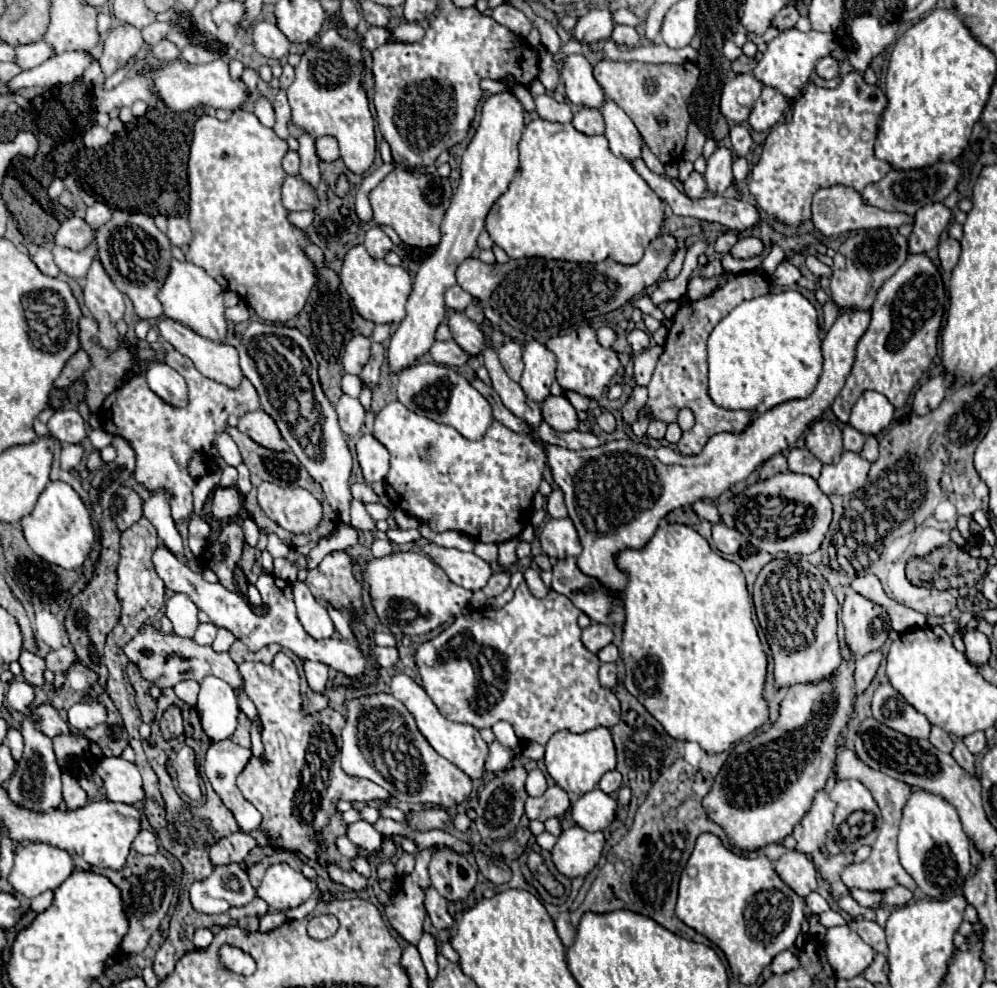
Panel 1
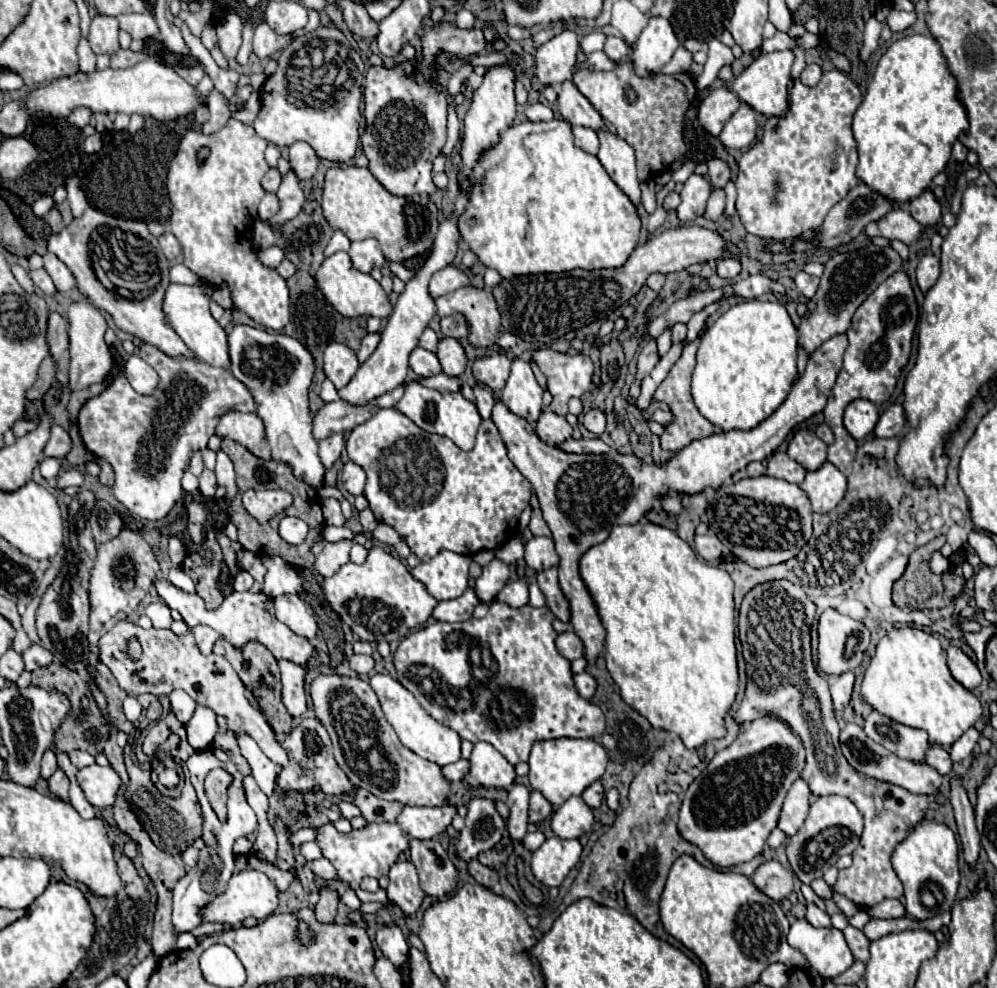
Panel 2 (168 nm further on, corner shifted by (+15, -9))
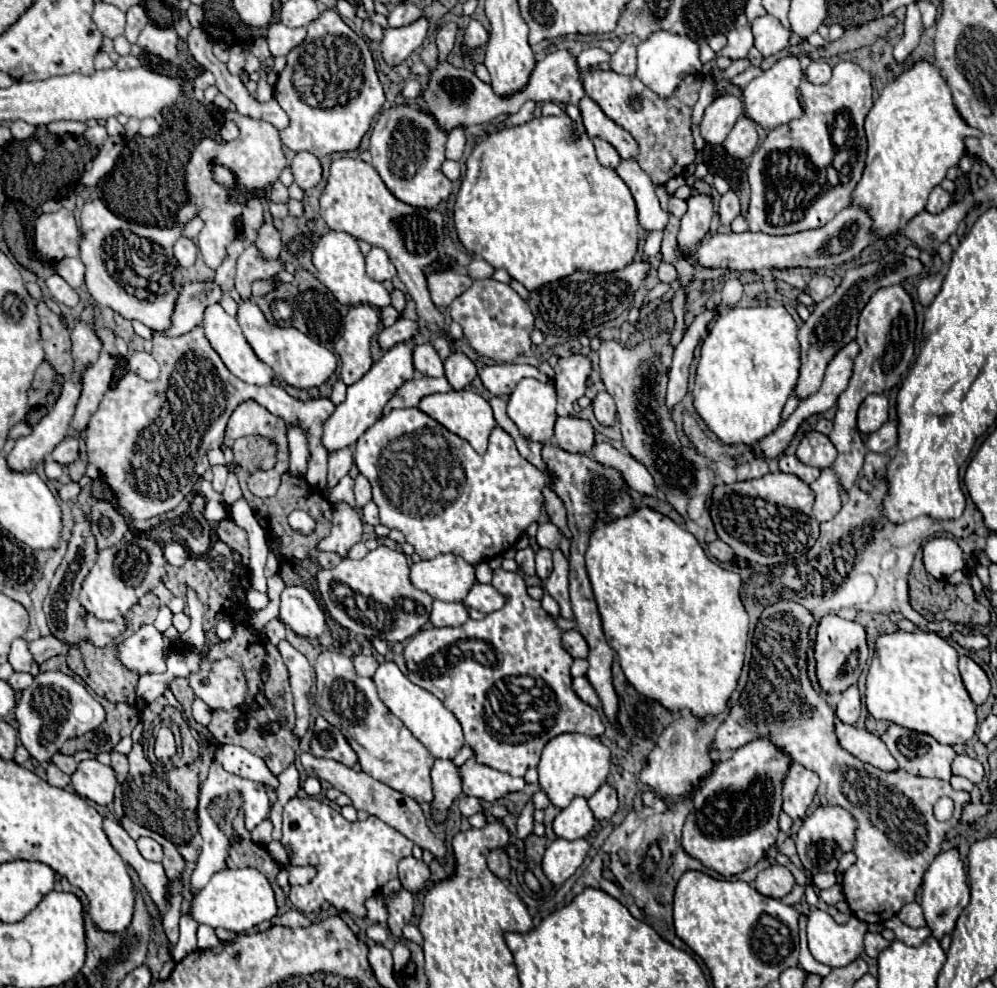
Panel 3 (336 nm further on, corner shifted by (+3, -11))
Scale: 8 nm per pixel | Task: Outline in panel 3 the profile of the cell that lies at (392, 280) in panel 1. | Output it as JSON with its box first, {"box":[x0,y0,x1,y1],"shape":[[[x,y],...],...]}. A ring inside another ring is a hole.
{"box":[313,231,391,309],"shape":[[[329,231],[327,235],[321,237],[321,241],[317,243],[317,247],[313,251],[313,265],[317,267],[317,279],[335,295],[335,299],[339,303],[353,305],[353,307],[361,305],[361,303],[369,303],[379,309],[391,305],[391,295],[383,287],[383,283],[373,281],[365,273],[365,257],[357,247],[355,237],[351,237],[347,233],[339,233],[339,231]]]}

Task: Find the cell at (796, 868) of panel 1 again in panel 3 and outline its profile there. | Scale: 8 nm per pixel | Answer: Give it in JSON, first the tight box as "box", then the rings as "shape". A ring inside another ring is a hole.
{"box":[755,865,795,899],"shape":[[[771,865],[769,869],[761,871],[755,879],[755,889],[761,895],[781,899],[795,887],[793,873],[783,865]]]}

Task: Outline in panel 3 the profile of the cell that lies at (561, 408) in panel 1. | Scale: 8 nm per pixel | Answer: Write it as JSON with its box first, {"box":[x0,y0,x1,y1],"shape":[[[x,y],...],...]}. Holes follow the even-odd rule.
{"box":[555,417,593,453],"shape":[[[559,417],[555,423],[555,441],[569,453],[589,453],[593,447],[593,427],[579,417]]]}

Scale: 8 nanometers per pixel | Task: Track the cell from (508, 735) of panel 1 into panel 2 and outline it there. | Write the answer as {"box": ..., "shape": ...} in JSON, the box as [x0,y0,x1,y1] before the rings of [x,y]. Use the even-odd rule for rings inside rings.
{"box":[463,743,515,789],"shape":[[[475,743],[469,761],[469,771],[463,775],[463,783],[471,789],[495,787],[509,789],[515,783],[513,765],[489,743]]]}

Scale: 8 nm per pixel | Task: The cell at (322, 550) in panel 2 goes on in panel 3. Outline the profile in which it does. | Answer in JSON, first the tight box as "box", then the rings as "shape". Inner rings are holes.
{"box":[317,503,363,557],"shape":[[[345,503],[333,505],[333,529],[317,543],[317,551],[347,557],[349,549],[359,541],[363,541],[363,531],[357,511]]]}

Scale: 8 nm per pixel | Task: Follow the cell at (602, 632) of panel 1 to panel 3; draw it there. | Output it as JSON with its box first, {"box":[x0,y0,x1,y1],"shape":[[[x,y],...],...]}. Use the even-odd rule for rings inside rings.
{"box":[563,631,589,659],"shape":[[[565,631],[563,633],[563,647],[565,651],[573,657],[573,659],[587,659],[589,655],[589,647],[587,641],[583,639],[583,635],[579,631]]]}

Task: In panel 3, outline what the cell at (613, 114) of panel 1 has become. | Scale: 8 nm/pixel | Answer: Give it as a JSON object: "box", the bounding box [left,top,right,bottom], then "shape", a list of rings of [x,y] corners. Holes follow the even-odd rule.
{"box":[615,159,667,231],"shape":[[[621,159],[619,167],[615,169],[617,175],[627,183],[633,199],[637,203],[639,223],[643,231],[665,229],[667,213],[659,207],[659,199],[655,195],[655,185],[649,181],[649,175],[637,165],[635,159]]]}

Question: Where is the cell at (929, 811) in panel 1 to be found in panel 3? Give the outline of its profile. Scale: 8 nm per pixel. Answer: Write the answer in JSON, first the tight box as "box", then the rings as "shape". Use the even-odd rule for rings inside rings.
{"box":[921,847,969,939],"shape":[[[951,847],[949,851],[941,851],[935,855],[931,865],[925,869],[923,885],[921,885],[921,907],[925,913],[927,927],[933,931],[933,937],[941,939],[943,935],[949,935],[955,929],[957,917],[961,911],[969,905],[969,885],[967,885],[967,873],[963,859],[959,855],[957,847]]]}

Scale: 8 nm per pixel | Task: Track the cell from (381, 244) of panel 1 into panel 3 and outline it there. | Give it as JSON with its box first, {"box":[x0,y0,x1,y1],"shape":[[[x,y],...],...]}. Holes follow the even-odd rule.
{"box":[367,247,397,281],"shape":[[[371,247],[367,253],[367,275],[373,277],[375,281],[387,281],[397,275],[397,269],[393,267],[389,255],[381,247]]]}

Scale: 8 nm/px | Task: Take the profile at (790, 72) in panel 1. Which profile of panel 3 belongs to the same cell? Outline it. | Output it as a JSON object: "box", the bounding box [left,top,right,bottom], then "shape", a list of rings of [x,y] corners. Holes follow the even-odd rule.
{"box":[743,55,803,129],"shape":[[[795,55],[779,59],[771,69],[763,71],[759,77],[755,77],[745,89],[743,89],[743,101],[745,101],[745,113],[761,127],[773,129],[783,123],[789,123],[793,119],[799,119],[803,115],[801,103],[799,103],[799,83],[801,83],[801,67],[799,59]]]}

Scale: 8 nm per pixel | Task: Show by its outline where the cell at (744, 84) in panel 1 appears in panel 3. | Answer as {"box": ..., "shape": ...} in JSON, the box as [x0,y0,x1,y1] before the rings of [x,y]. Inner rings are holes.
{"box":[701,95,743,145],"shape":[[[735,95],[717,97],[703,115],[701,121],[701,135],[705,141],[717,145],[723,143],[729,131],[733,129],[735,121],[743,115],[743,101]]]}

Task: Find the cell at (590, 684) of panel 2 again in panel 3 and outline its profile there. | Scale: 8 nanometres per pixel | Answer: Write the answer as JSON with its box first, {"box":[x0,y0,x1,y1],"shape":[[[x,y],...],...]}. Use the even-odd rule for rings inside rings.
{"box":[573,677,601,709],"shape":[[[575,677],[575,679],[573,679],[573,689],[575,689],[575,693],[577,693],[577,697],[579,697],[581,701],[585,701],[587,705],[599,709],[601,701],[599,701],[599,697],[597,697],[597,693],[595,693],[595,689],[593,689],[593,685],[589,683],[587,677]]]}

